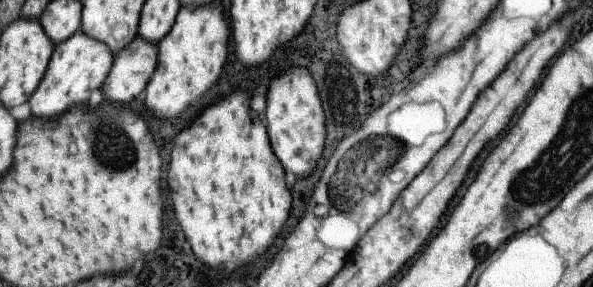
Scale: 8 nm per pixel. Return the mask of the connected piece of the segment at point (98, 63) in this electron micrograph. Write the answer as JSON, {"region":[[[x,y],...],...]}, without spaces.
{"region":[[[77,30],[63,42],[54,45],[50,61],[37,88],[30,94],[31,114],[37,118],[53,118],[65,112],[71,105],[85,103],[89,92],[100,87],[112,65],[112,52],[104,42]]]}

